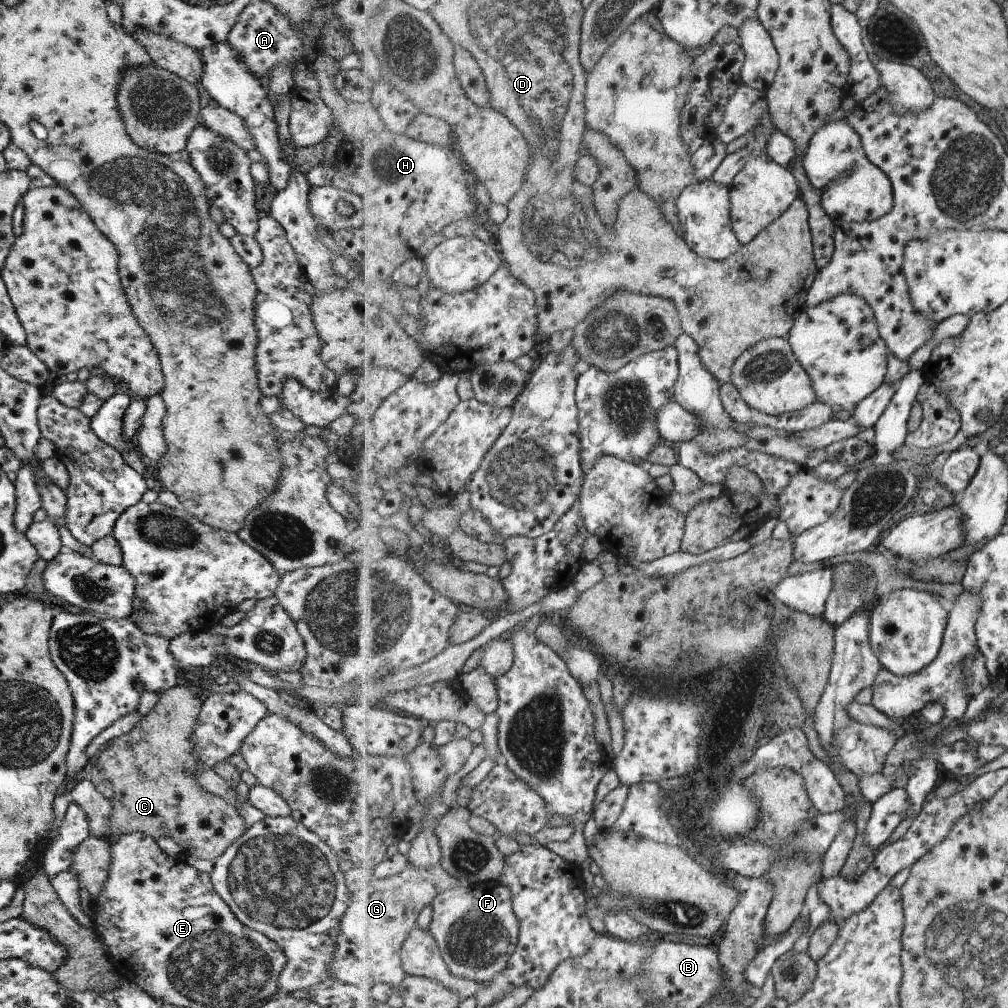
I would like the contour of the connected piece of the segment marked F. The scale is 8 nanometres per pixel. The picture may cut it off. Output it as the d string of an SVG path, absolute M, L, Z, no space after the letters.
M497 880L453 887L435 897L429 925L450 971L462 979L487 983L509 964L520 935L512 890Z

